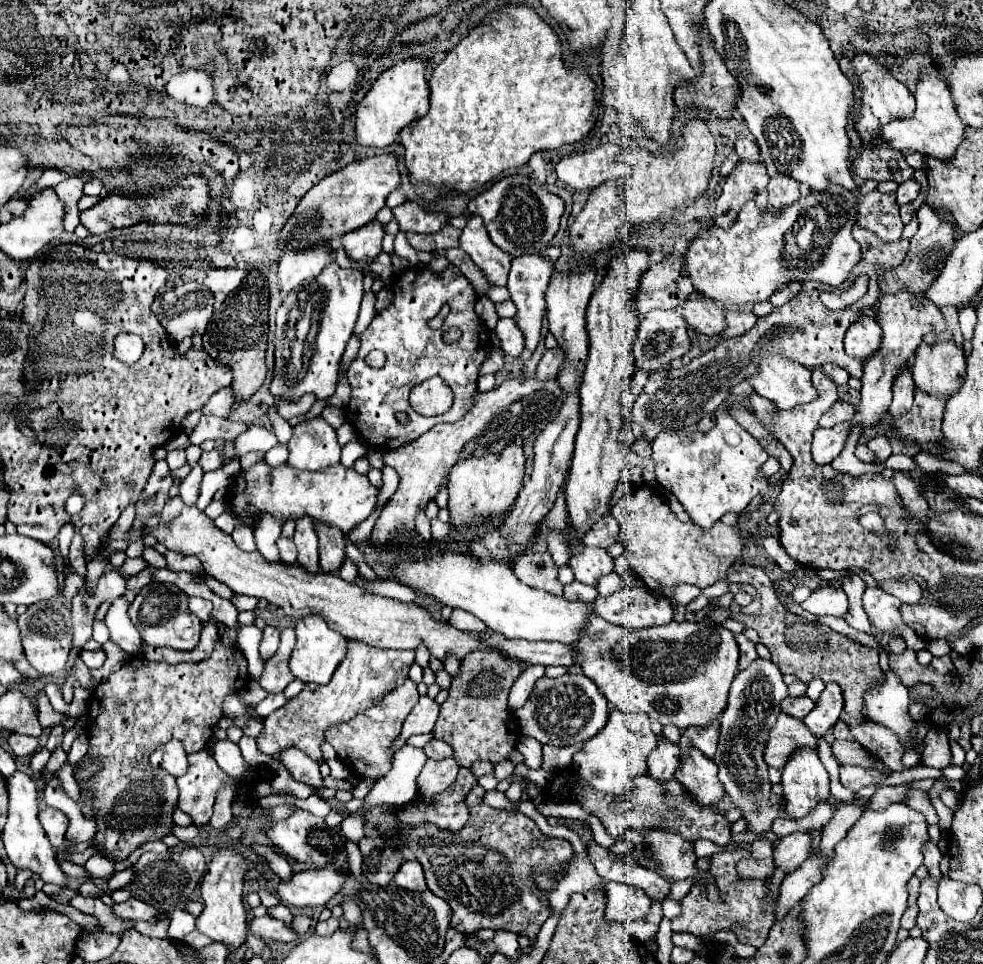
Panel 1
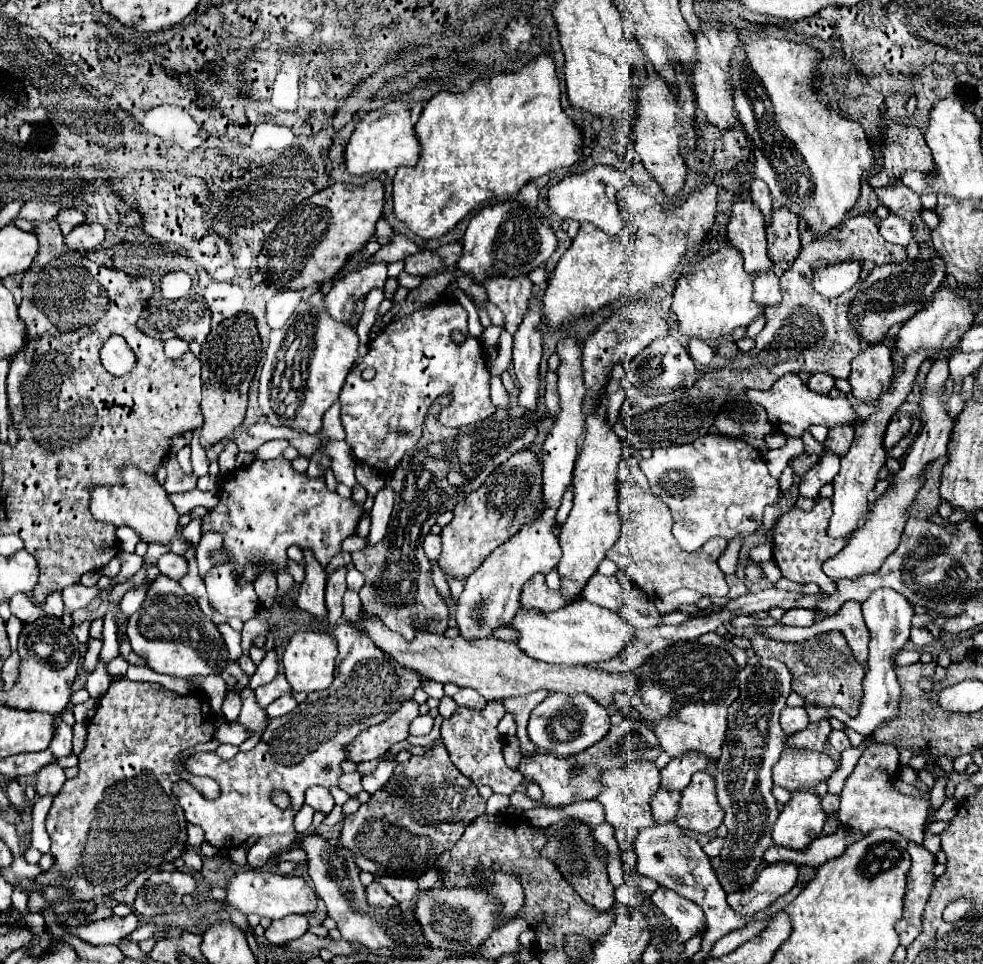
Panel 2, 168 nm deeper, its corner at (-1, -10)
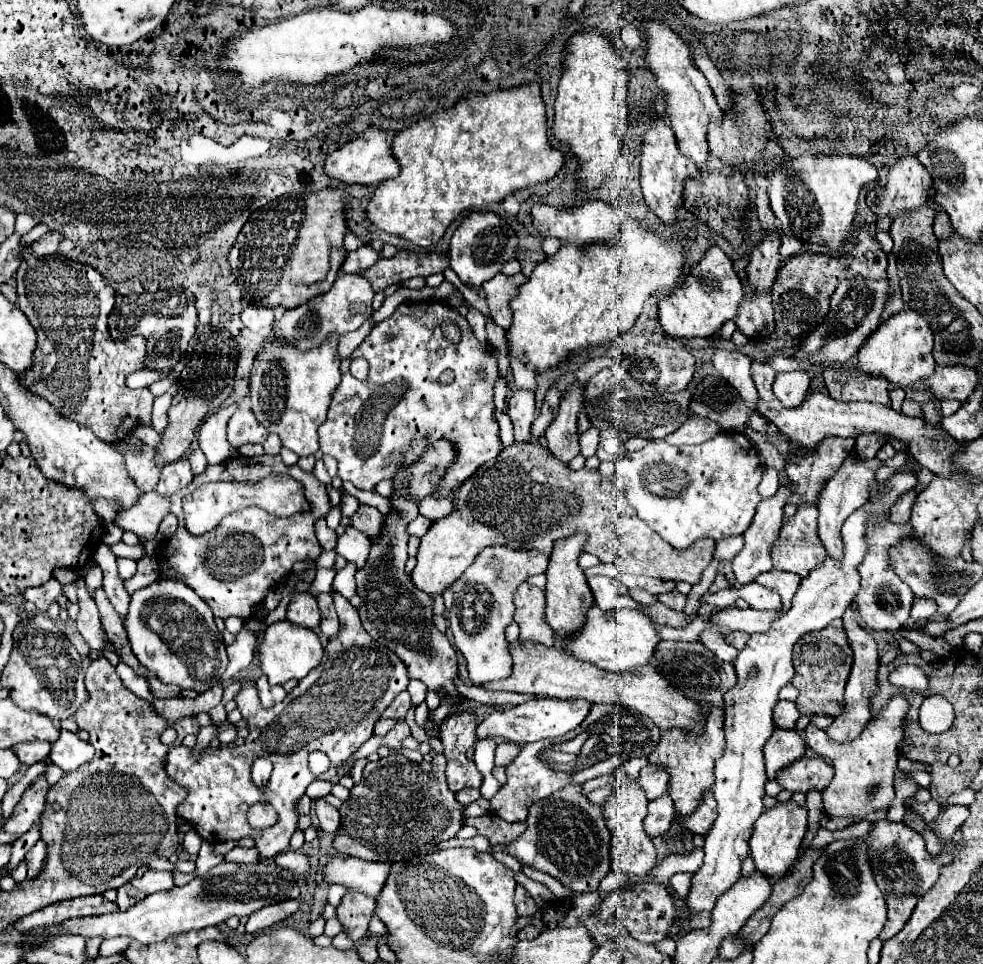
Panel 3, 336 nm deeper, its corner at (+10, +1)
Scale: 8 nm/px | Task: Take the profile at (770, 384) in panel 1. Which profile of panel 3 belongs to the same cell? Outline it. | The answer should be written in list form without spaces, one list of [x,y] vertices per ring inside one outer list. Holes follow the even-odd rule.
[[[754,359],[752,361],[752,379],[756,383],[758,389],[758,401],[756,401],[756,411],[766,417],[770,423],[774,423],[782,435],[802,443],[802,445],[816,445],[820,443],[820,439],[828,437],[828,435],[836,435],[836,437],[858,437],[862,433],[872,433],[872,431],[880,431],[884,435],[902,439],[908,449],[914,453],[916,461],[930,469],[934,475],[940,477],[954,477],[954,479],[964,479],[964,475],[956,473],[956,469],[952,467],[950,455],[958,449],[958,443],[946,433],[940,431],[934,425],[928,425],[924,419],[920,417],[906,417],[904,413],[896,413],[890,405],[878,405],[878,403],[844,403],[844,401],[836,401],[832,399],[828,393],[810,393],[806,395],[806,399],[802,401],[800,407],[788,409],[784,407],[778,397],[772,391],[772,383],[776,379],[776,371],[774,367],[764,361],[764,359]]]

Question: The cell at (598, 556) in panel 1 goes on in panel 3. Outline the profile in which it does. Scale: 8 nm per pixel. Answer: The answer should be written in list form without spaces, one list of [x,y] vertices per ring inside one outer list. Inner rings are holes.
[[[594,575],[588,577],[588,587],[594,595],[594,603],[604,609],[604,611],[614,611],[614,609],[636,609],[638,603],[630,597],[628,589],[622,585],[620,579],[604,577],[604,575]]]

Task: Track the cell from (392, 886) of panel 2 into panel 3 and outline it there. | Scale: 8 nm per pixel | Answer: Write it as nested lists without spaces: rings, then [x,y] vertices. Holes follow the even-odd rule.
[[[334,857],[326,869],[324,879],[328,883],[342,883],[350,891],[364,891],[376,897],[388,879],[390,867],[386,863],[372,863],[354,857]]]

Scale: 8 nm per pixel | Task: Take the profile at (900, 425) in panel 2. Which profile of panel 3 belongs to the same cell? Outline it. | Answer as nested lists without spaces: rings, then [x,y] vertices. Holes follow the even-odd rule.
[[[866,433],[860,435],[860,439],[856,439],[856,455],[860,459],[872,459],[876,457],[878,449],[888,441],[888,435],[880,435],[880,433]]]

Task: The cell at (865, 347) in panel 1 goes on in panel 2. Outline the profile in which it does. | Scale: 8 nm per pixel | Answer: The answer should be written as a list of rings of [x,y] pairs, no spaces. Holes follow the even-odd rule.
[[[883,342],[867,346],[853,362],[851,362],[851,394],[863,402],[875,402],[893,382],[893,364],[891,364],[891,348]]]

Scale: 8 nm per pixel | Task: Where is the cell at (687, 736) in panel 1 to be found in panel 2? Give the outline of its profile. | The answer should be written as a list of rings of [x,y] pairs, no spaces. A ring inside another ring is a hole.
[[[687,752],[679,758],[673,758],[663,770],[661,770],[661,788],[663,790],[675,790],[681,792],[689,782],[691,776],[699,770],[707,770],[711,762],[699,754],[699,752]]]

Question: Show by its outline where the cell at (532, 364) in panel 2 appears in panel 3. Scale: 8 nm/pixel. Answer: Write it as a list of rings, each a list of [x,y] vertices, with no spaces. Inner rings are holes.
[[[516,389],[508,399],[506,413],[514,423],[514,437],[516,441],[530,441],[530,425],[536,419],[534,415],[534,393],[528,389]]]

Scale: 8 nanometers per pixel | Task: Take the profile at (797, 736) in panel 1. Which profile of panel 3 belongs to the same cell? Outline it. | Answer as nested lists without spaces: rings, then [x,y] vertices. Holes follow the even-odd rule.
[[[802,757],[790,767],[784,767],[776,773],[776,781],[782,785],[782,789],[788,789],[792,793],[802,791],[808,793],[810,789],[824,789],[834,775],[834,767],[824,761],[822,757]]]

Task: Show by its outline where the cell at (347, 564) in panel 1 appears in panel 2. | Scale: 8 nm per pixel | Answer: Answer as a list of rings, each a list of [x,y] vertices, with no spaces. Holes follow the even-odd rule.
[[[347,589],[343,597],[343,618],[351,622],[359,619],[361,601],[358,592]]]

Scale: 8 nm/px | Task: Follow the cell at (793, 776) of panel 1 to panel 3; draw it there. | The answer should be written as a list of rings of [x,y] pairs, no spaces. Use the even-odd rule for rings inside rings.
[[[794,801],[778,803],[772,809],[766,809],[754,823],[754,833],[750,839],[750,851],[754,865],[760,873],[768,877],[780,877],[790,871],[794,861],[798,859],[798,851],[802,847],[802,839],[808,829],[808,811],[806,807],[796,805]]]

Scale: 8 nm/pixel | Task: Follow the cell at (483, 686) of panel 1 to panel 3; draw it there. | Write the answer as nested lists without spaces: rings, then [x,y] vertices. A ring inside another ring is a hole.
[[[472,711],[452,713],[440,723],[440,741],[448,761],[446,777],[454,793],[464,787],[480,787],[482,783],[482,773],[476,769],[474,761],[468,759],[468,751],[478,743],[476,729],[478,715]]]

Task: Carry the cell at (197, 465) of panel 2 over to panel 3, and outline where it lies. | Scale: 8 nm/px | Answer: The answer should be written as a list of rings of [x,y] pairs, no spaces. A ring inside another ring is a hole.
[[[182,457],[176,463],[163,467],[156,491],[162,495],[172,495],[174,491],[186,487],[192,479],[194,479],[194,473],[192,473],[190,461],[186,457]]]

